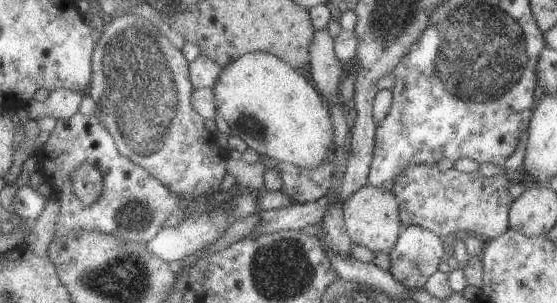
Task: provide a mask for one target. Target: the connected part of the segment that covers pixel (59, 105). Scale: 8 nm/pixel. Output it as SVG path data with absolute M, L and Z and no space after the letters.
M58 89L50 92L45 101L30 99L25 110L28 118L35 121L43 116L52 116L56 120L71 119L79 112L84 95L70 89Z

